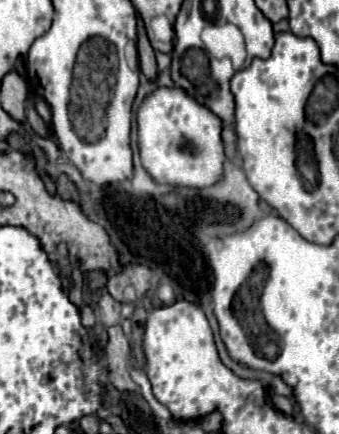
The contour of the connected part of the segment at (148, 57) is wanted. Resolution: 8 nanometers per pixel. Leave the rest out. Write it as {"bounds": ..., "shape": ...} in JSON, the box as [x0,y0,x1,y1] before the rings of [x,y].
{"bounds":[139,19,157,81],"shape":[[[139,19],[139,65],[141,65],[141,73],[147,81],[157,81],[157,61],[155,61],[155,51],[147,41],[143,23]]]}

